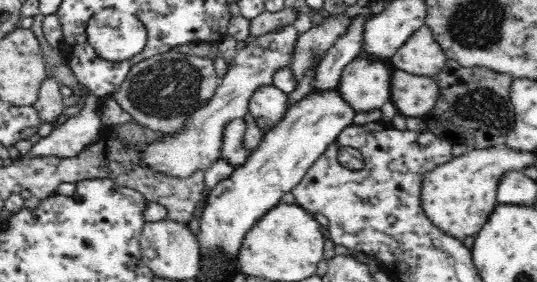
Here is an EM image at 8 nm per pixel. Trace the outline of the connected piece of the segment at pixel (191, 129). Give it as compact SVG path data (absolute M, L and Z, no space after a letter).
M293 25L287 26L265 34L238 50L233 64L221 78L215 96L203 108L199 108L191 120L187 120L186 130L179 135L165 135L161 141L146 146L143 159L151 167L167 172L167 175L187 176L197 169L205 172L211 164L222 158L220 147L225 124L232 118L243 118L254 92L262 86L273 85L275 74L291 66L298 36Z

